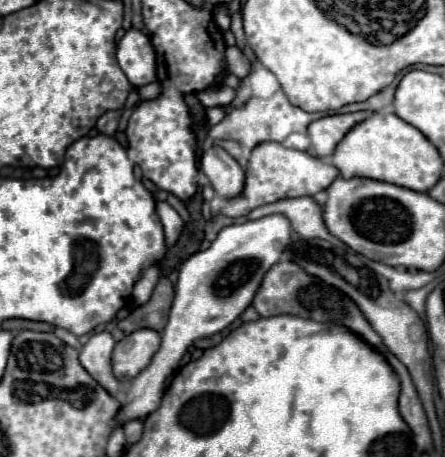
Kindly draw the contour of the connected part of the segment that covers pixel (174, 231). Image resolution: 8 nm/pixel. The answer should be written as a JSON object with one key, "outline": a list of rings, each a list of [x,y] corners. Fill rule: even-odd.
{"outline":[[[157,202],[157,214],[165,226],[165,238],[167,238],[167,246],[173,246],[183,230],[183,220],[181,216],[167,204],[167,202]]]}

